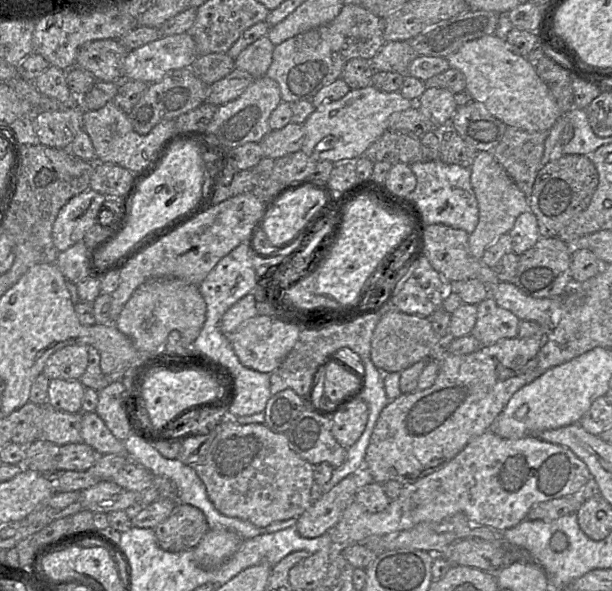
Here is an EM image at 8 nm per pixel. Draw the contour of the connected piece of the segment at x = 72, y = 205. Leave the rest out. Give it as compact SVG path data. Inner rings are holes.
M88 189L71 198L59 211L52 228L52 239L59 253L82 241L96 222L106 197Z

